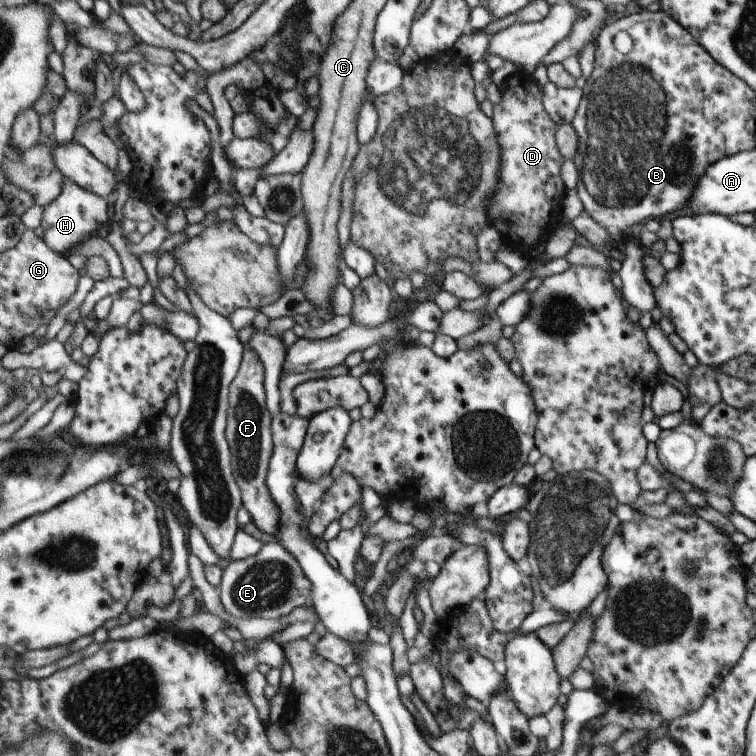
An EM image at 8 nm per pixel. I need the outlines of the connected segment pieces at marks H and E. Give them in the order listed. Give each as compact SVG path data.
M67 180L64 194L61 194L53 205L44 208L41 226L45 243L59 254L69 257L73 248L81 246L89 238L96 237L95 230L109 222L107 198L93 194L79 187L79 184L73 184L71 180Z
M267 542L256 556L231 561L224 570L220 588L221 601L233 618L273 620L309 604L311 584L299 564L280 544Z

